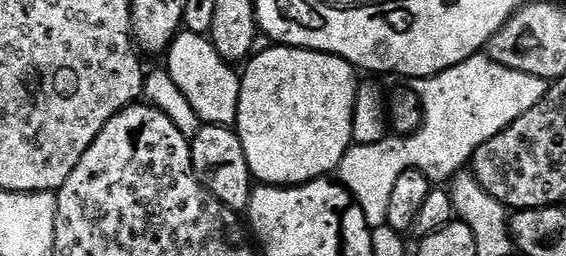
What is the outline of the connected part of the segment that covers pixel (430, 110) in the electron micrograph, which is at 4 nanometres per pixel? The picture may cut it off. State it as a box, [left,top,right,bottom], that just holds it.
[336,54,548,229]

